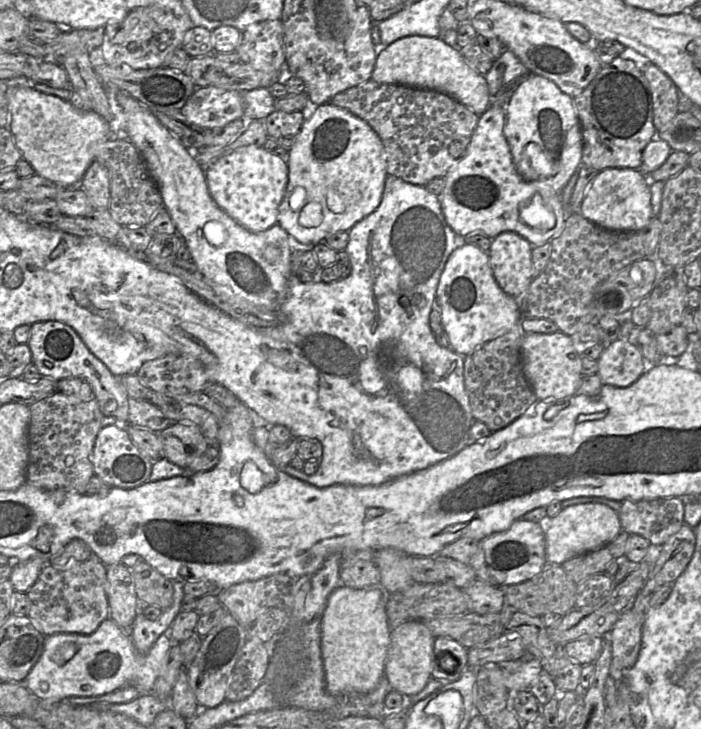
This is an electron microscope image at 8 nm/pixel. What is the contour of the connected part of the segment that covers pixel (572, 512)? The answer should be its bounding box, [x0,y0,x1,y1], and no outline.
[546,503,622,565]

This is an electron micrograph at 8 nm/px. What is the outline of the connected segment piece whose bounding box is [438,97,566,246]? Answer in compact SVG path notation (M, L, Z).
M492 97L490 106L482 115L480 115L478 124L472 134L470 144L464 157L458 163L456 163L444 176L445 186L441 195L438 196L442 206L443 215L449 226L457 235L485 235L490 238L495 238L502 232L511 231L525 238L532 246L540 246L550 242L553 238L561 234L565 226L566 208L562 204L560 193L555 192L552 188L545 184L526 182L518 174L513 162L508 141L504 134L504 127L506 123L505 103L504 101L495 101L496 99L497 98Z

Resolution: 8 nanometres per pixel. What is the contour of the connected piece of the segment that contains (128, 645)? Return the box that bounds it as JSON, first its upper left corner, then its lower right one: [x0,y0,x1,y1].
[24,618,178,701]

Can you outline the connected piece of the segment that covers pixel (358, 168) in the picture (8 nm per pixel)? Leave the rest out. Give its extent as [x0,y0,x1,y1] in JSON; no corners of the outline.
[277,103,388,250]

